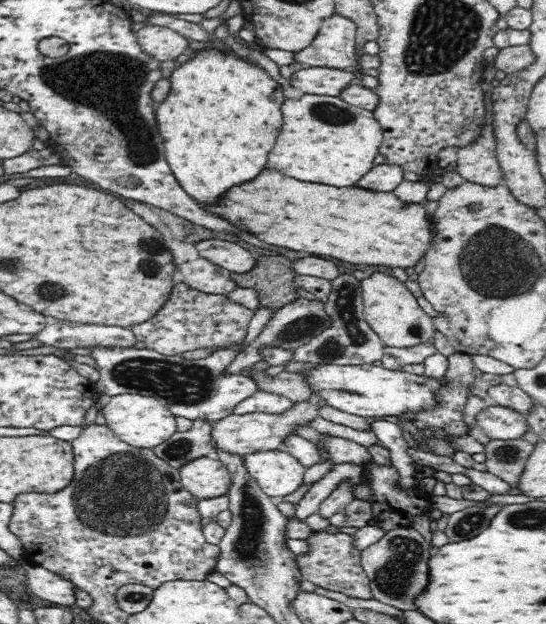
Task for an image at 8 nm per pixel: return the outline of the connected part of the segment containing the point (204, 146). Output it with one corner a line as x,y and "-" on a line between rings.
213,48
194,56
192,60
186,61
187,64
184,62
174,70
169,78
171,94
167,95
167,100
155,105
156,124
174,178
189,197
207,208
219,202
223,192
227,192
231,186
239,186
257,178
265,168
283,122
283,90
257,63
246,58
237,59
231,52
219,52

